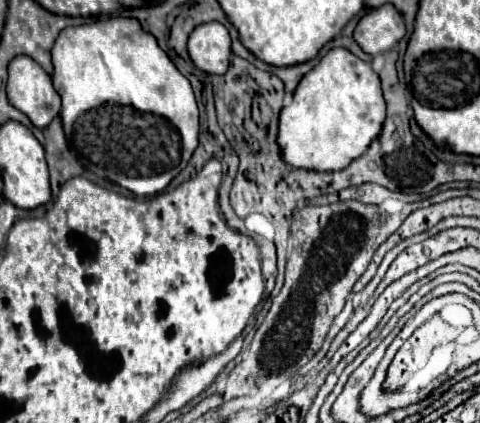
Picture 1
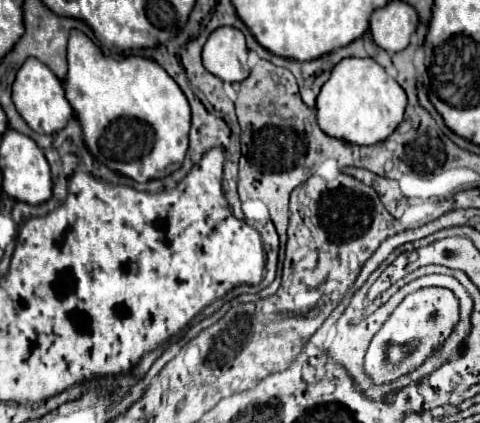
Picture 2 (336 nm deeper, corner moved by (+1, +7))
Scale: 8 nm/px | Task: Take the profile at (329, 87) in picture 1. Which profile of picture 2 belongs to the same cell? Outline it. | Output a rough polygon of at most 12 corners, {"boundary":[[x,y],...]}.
{"boundary":[[344,58],[316,98],[332,138],[382,142],[406,94],[372,58]]}

